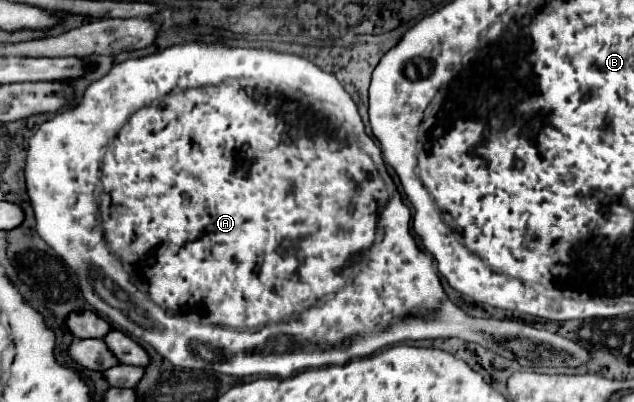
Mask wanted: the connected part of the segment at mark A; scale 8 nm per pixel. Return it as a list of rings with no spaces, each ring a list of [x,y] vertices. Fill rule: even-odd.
[[[192,41],[192,43],[182,43],[182,45],[170,45],[170,47],[162,49],[162,51],[156,51],[156,53],[152,53],[152,55],[146,55],[146,57],[140,57],[140,59],[126,59],[126,61],[114,65],[108,75],[104,75],[102,79],[98,79],[98,81],[94,81],[92,85],[88,85],[88,89],[84,91],[82,99],[78,101],[78,105],[54,113],[54,117],[50,117],[48,121],[44,121],[44,123],[38,127],[38,131],[30,137],[30,147],[28,147],[26,167],[24,167],[24,177],[26,177],[26,193],[28,193],[30,205],[32,205],[32,209],[34,209],[36,233],[66,261],[66,265],[72,269],[72,273],[78,275],[78,285],[80,285],[80,289],[82,289],[82,293],[84,293],[84,299],[94,307],[94,311],[98,311],[102,317],[106,317],[106,319],[112,323],[112,327],[122,329],[122,331],[126,331],[128,335],[132,335],[132,337],[136,337],[136,339],[140,339],[140,341],[146,341],[148,345],[152,345],[152,349],[154,349],[162,359],[168,359],[172,365],[178,365],[178,367],[184,367],[184,369],[218,371],[218,373],[232,375],[232,377],[248,377],[248,375],[266,373],[271,374],[273,377],[287,378],[292,373],[300,371],[300,369],[328,367],[328,365],[344,365],[344,363],[348,363],[350,359],[368,357],[368,355],[372,355],[372,353],[376,353],[376,351],[380,351],[380,349],[392,347],[392,345],[398,343],[398,341],[406,341],[406,339],[412,339],[412,341],[418,341],[418,339],[450,339],[450,337],[458,337],[458,339],[462,339],[462,341],[466,341],[466,343],[482,345],[484,349],[490,349],[490,351],[494,351],[494,353],[498,353],[498,355],[502,355],[502,357],[506,357],[506,359],[516,359],[522,367],[532,367],[532,369],[538,369],[538,367],[560,367],[560,365],[562,365],[562,367],[578,367],[578,365],[582,365],[582,363],[588,361],[586,349],[584,349],[582,345],[574,343],[574,341],[568,341],[568,339],[564,339],[564,337],[560,337],[560,335],[554,335],[554,333],[548,333],[548,331],[534,329],[534,327],[530,327],[530,325],[526,325],[526,323],[520,323],[520,321],[498,321],[498,319],[478,319],[478,317],[470,317],[468,313],[464,313],[458,305],[454,305],[454,303],[448,299],[448,295],[446,295],[444,289],[442,289],[439,274],[434,273],[434,269],[432,269],[432,257],[416,245],[416,241],[414,241],[414,237],[412,237],[412,233],[410,233],[410,208],[402,201],[402,197],[400,197],[396,185],[394,185],[392,178],[387,172],[380,146],[378,146],[375,140],[364,133],[364,123],[362,123],[362,119],[360,119],[360,115],[358,115],[358,109],[356,109],[352,97],[344,91],[344,87],[338,83],[338,79],[336,79],[334,75],[330,75],[330,73],[323,71],[320,67],[316,67],[310,60],[305,57],[300,57],[300,55],[294,55],[294,53],[274,51],[274,49],[266,49],[266,47],[252,49],[252,47],[230,47],[230,45],[224,45],[224,43]],[[100,187],[104,187],[104,195],[100,195],[100,215],[98,215],[98,211],[96,211],[96,191],[100,191]],[[352,259],[356,260],[356,263],[359,263],[359,261],[363,262],[362,271],[356,275],[356,279],[354,279],[352,285],[344,287],[342,271],[344,271],[346,267],[350,267],[350,261],[352,261]],[[304,309],[308,309],[308,315],[302,317],[300,311],[304,311]],[[136,311],[140,311],[140,319],[138,319],[140,323],[136,323],[136,319],[132,319],[132,317],[138,315]]]

